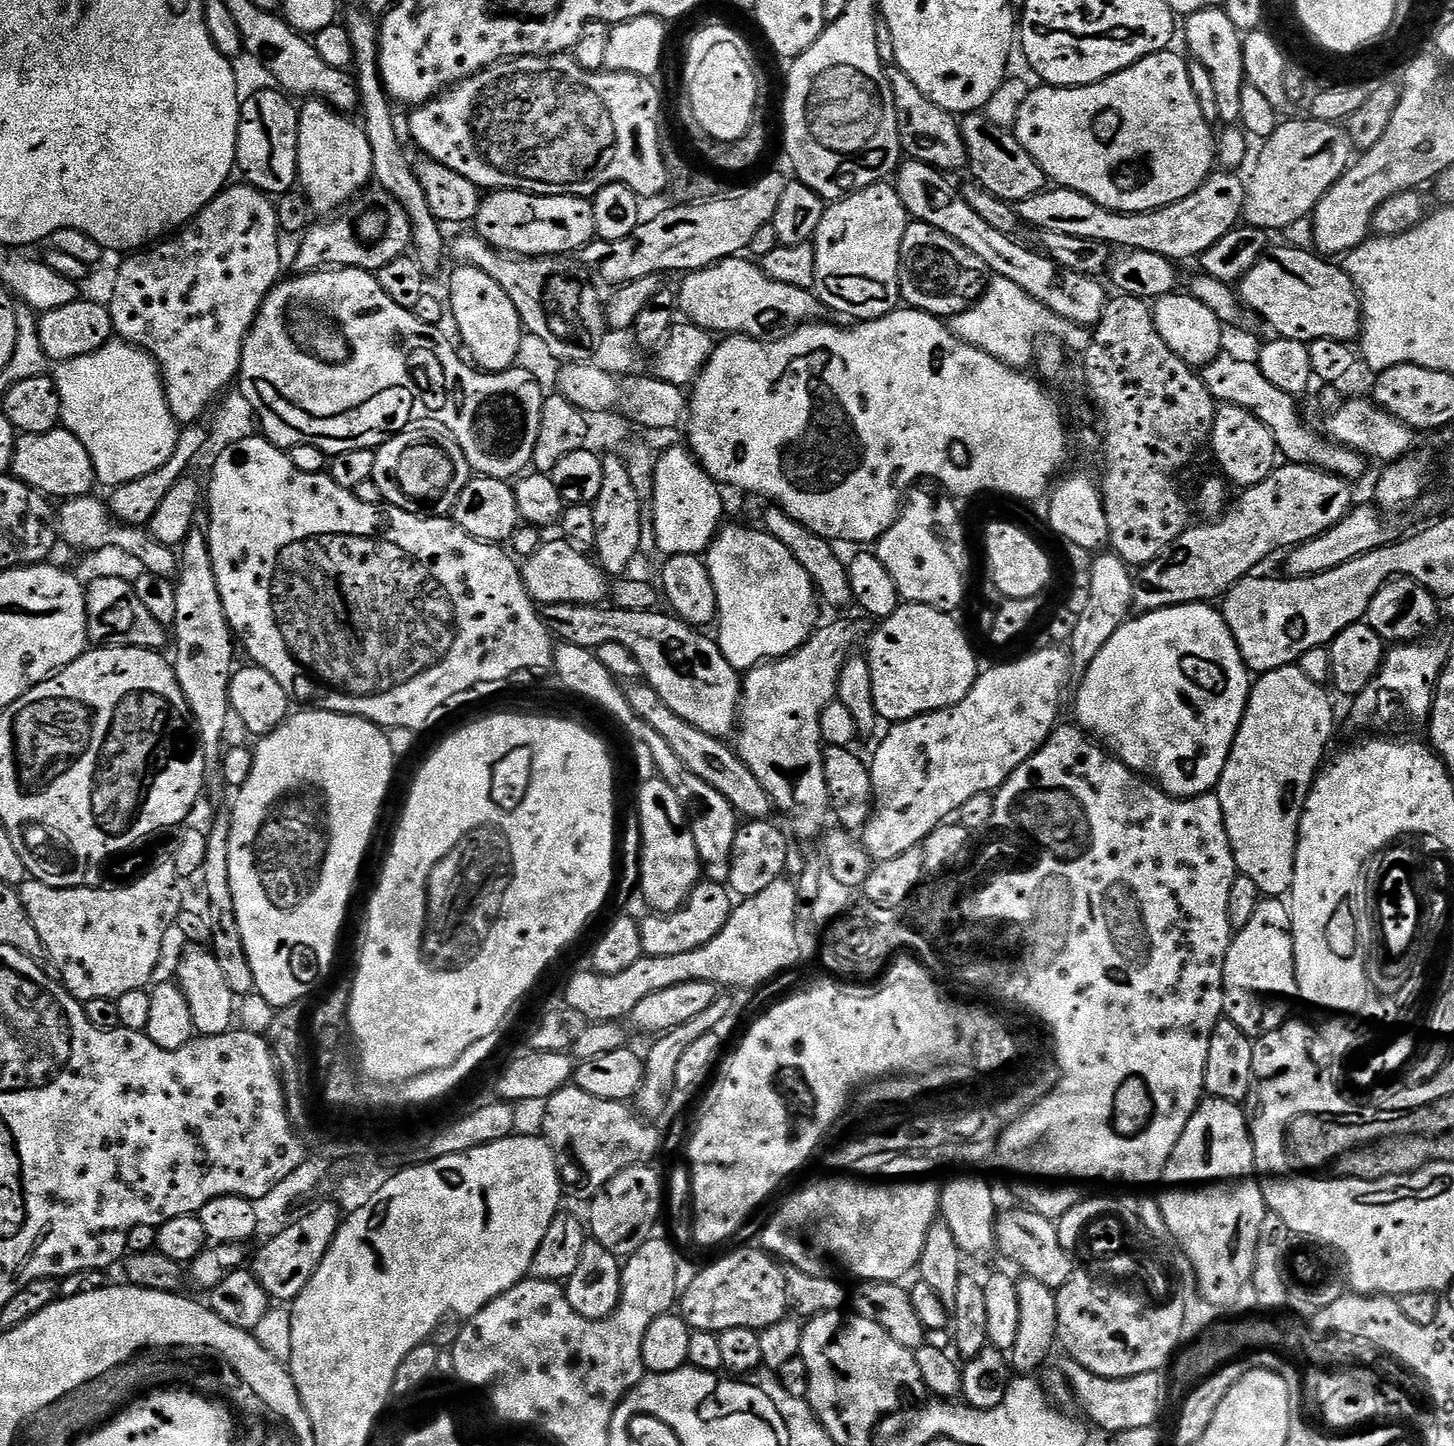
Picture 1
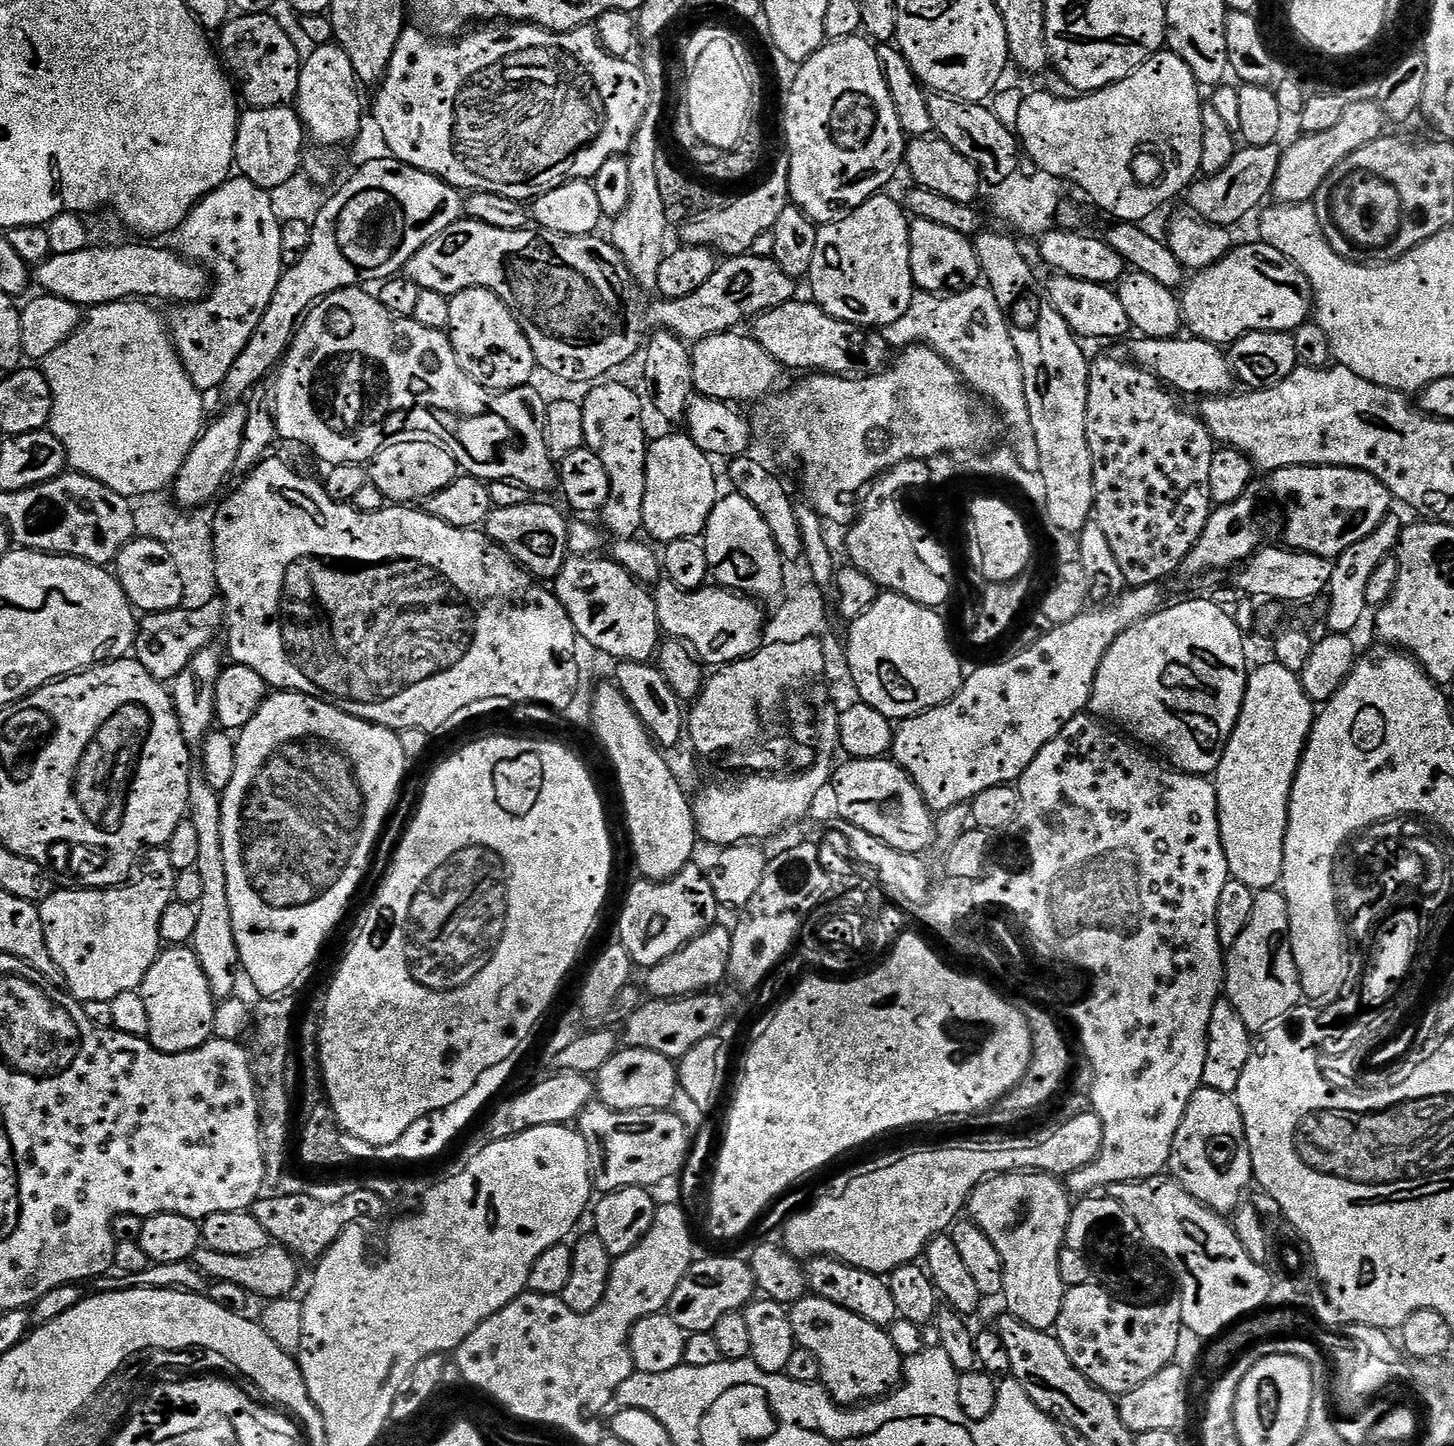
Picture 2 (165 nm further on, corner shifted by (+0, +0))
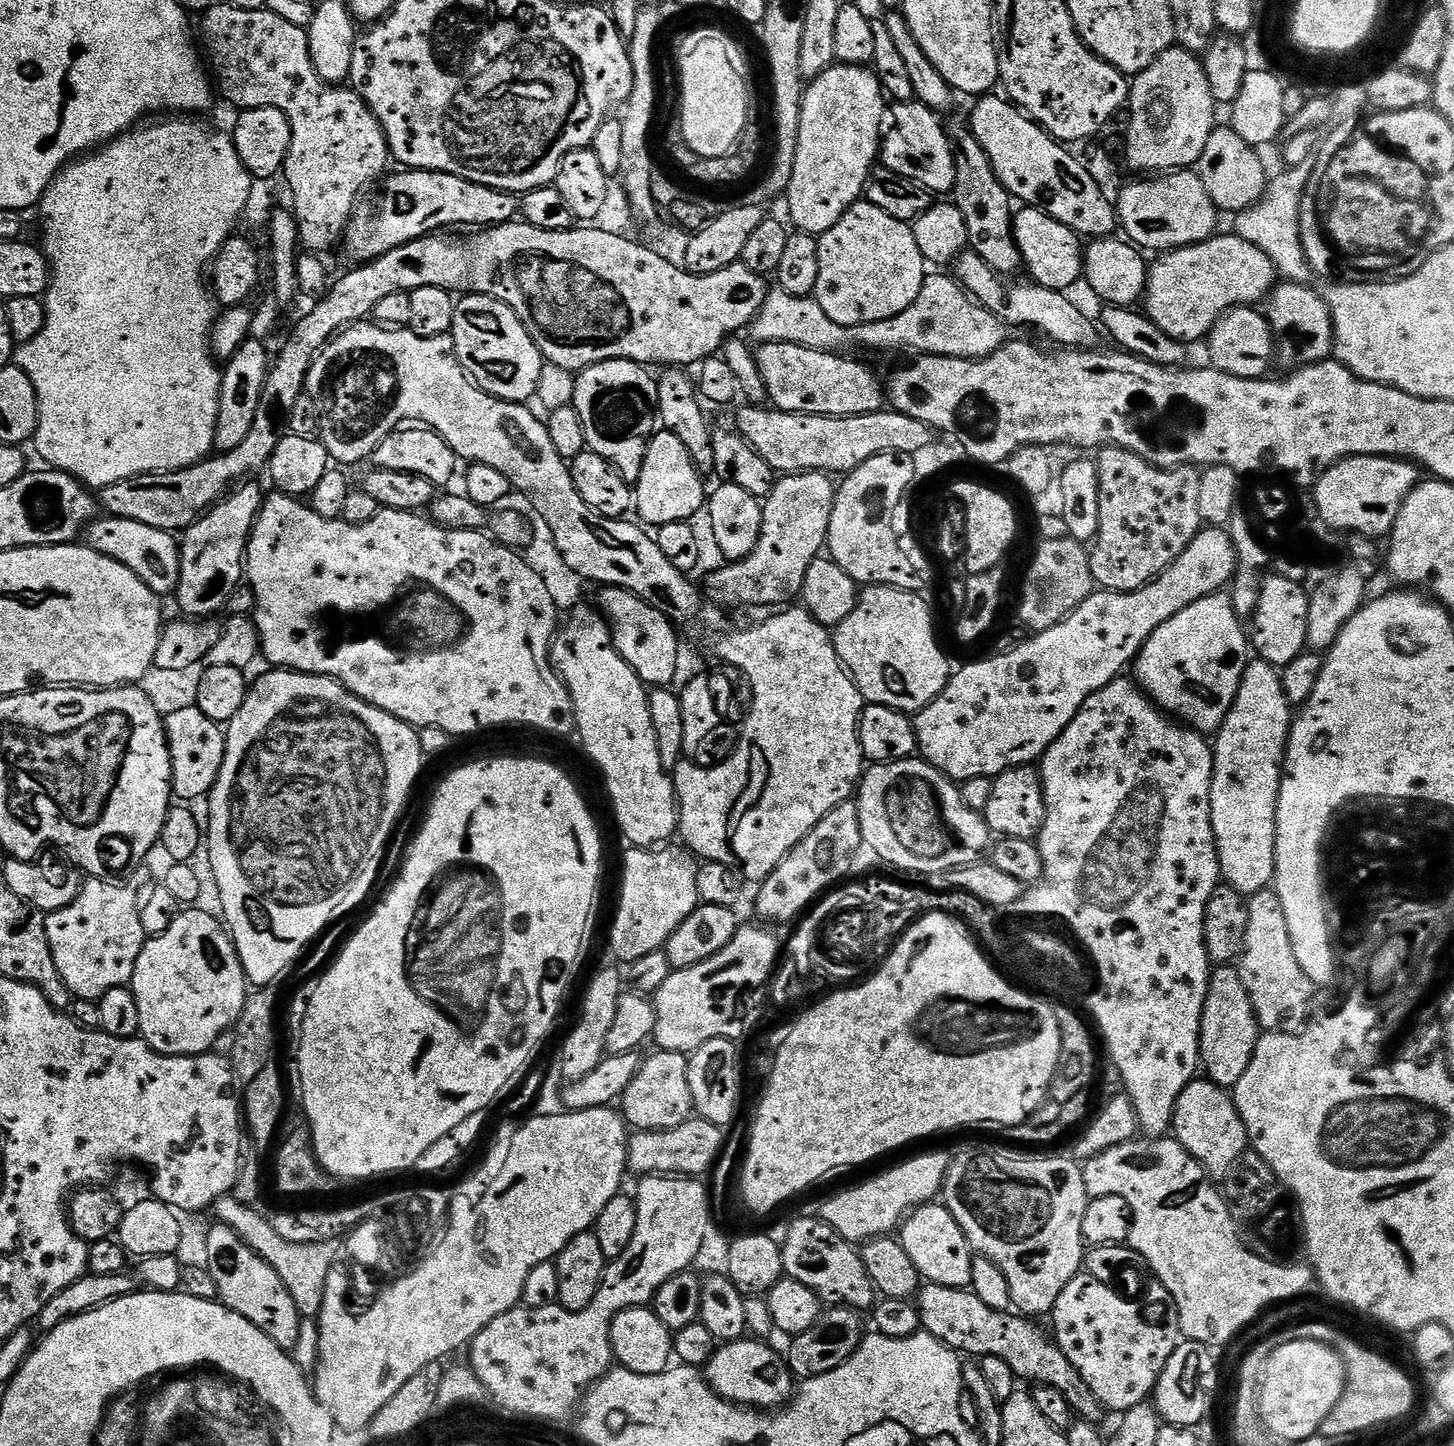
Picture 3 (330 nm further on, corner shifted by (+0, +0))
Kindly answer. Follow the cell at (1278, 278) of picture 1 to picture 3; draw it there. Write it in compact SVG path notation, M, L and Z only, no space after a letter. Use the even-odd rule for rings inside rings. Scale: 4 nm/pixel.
M1229 234L1229 236L1213 235L1211 240L1203 240L1200 244L1191 244L1185 248L1173 248L1151 261L1148 269L1148 281L1144 286L1142 311L1148 319L1158 326L1158 330L1166 330L1170 338L1192 346L1195 340L1203 341L1216 325L1223 313L1231 308L1256 306L1267 297L1278 280L1274 262L1258 246L1246 242L1246 238Z

